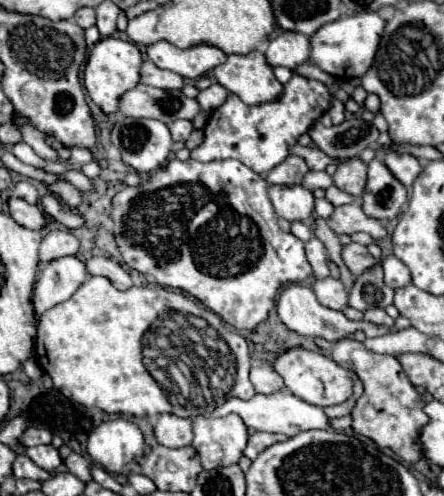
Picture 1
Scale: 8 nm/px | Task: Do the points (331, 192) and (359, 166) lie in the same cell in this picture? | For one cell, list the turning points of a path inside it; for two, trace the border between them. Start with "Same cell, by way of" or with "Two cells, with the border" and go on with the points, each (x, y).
Two cells, with the border (334, 185), (336, 185), (338, 189), (345, 191), (348, 195), (352, 195), (352, 197), (355, 197), (359, 200)

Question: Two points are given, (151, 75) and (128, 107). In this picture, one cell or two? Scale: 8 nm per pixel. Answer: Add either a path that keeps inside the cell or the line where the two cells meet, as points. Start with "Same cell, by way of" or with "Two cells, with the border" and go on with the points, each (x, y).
Two cells, with the border (141, 82), (145, 83), (146, 85), (151, 85), (152, 87), (157, 87), (158, 89), (165, 89), (166, 91), (182, 90)

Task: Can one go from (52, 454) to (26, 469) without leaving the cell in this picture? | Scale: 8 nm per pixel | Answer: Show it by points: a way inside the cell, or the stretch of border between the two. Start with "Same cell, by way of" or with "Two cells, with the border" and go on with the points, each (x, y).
Two cells, with the border (25, 452), (38, 467), (45, 469), (51, 474)

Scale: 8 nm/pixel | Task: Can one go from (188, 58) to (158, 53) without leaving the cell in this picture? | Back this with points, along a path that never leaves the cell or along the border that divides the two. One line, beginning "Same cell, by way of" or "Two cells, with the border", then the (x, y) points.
Same cell, by way of (173, 57)

